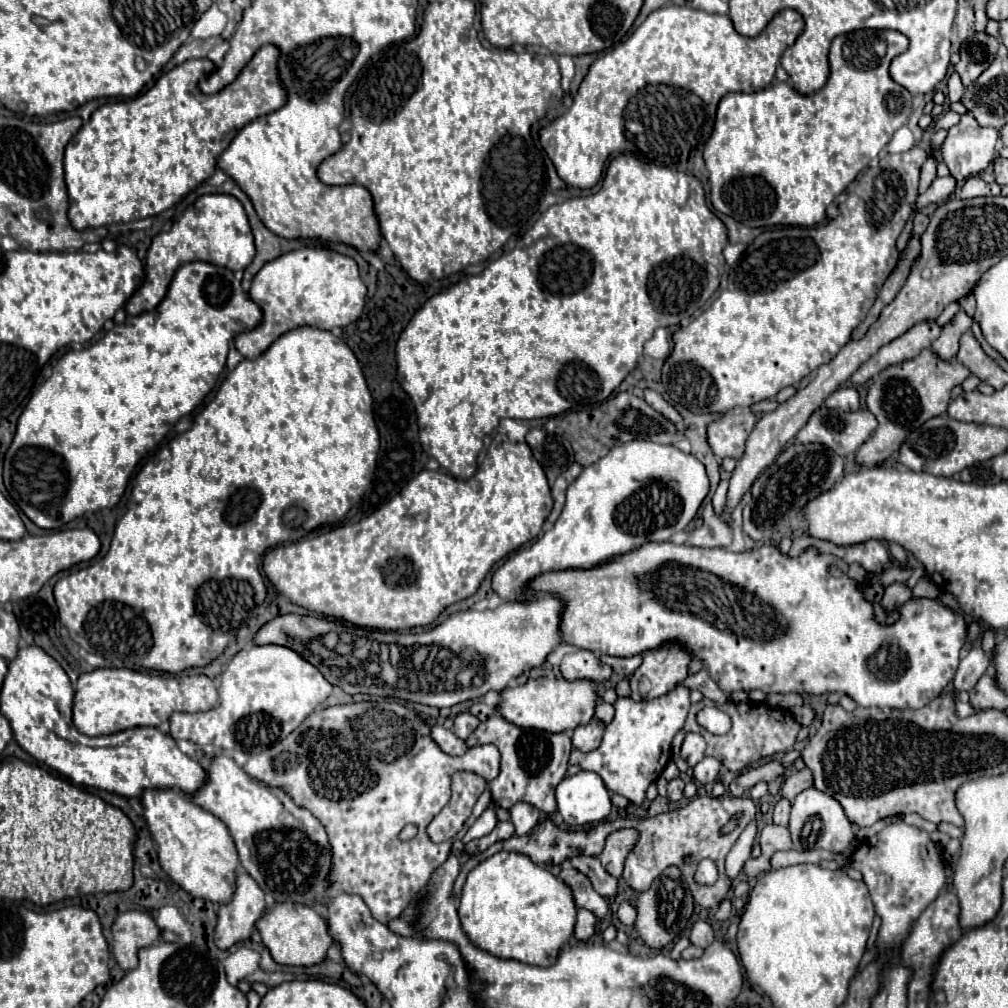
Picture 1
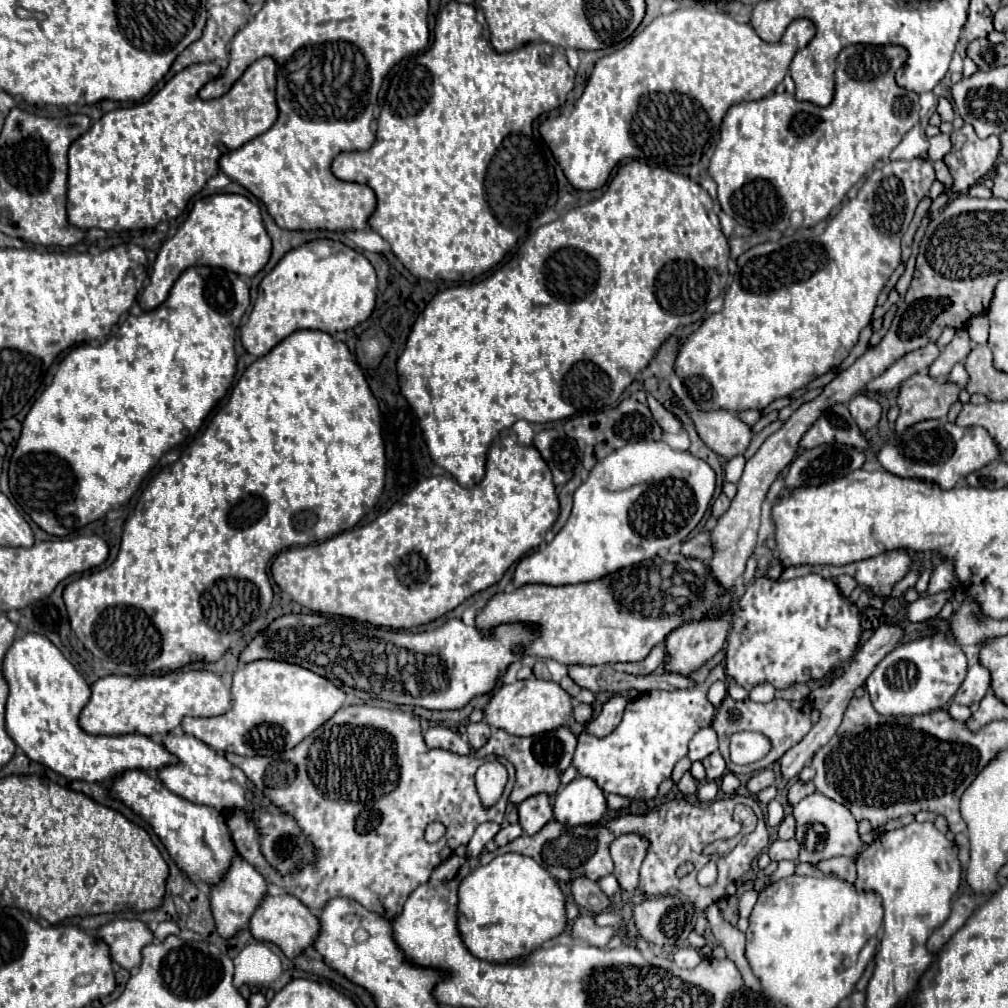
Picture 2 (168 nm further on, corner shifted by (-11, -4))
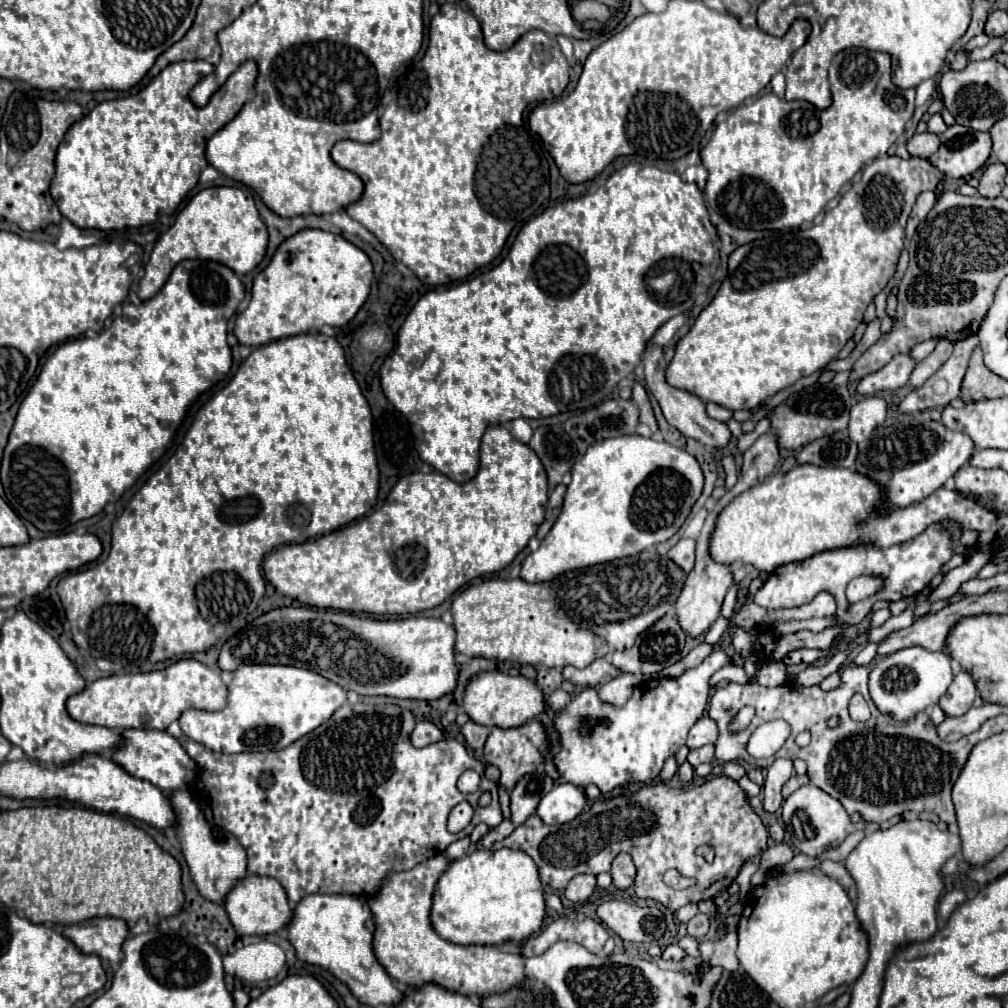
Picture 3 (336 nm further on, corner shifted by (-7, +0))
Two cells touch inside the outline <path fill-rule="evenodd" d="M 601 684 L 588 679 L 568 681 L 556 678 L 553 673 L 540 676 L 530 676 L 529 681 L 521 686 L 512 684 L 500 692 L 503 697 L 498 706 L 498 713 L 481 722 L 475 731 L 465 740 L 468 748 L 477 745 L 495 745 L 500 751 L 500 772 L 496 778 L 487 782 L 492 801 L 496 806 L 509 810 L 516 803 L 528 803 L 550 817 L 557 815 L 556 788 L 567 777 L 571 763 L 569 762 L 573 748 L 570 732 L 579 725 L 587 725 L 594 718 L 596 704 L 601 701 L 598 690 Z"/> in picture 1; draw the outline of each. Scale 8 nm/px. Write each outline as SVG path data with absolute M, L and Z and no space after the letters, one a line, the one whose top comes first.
M553 673L530 676L526 684L512 684L500 692L504 700L499 703L498 713L518 727L540 729L547 733L570 733L594 718L596 704L601 701L598 694L600 687L601 684L588 679L557 679Z
M495 713L481 722L465 740L468 748L477 745L495 745L500 751L500 772L496 778L487 782L492 801L496 806L509 810L516 803L528 803L550 817L557 815L556 788L567 777L573 748L570 733L547 733L540 729L523 728L506 721Z

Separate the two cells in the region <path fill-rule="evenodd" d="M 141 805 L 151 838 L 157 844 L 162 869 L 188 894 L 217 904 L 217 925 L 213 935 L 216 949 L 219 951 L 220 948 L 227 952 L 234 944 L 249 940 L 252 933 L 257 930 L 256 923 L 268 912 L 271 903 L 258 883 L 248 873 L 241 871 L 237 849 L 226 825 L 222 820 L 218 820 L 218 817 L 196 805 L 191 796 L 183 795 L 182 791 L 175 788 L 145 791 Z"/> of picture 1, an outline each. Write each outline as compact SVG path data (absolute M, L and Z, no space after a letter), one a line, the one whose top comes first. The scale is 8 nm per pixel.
M175 788L145 791L141 805L151 838L157 844L159 864L162 869L188 894L211 901L218 907L230 903L237 887L236 880L241 866L234 841L222 820L218 820L218 817L202 809L200 805L196 805L191 796L183 795L182 791Z
M240 871L236 885L232 901L217 908L217 925L213 936L218 951L220 948L227 952L234 944L249 940L257 930L256 923L271 905L248 873Z

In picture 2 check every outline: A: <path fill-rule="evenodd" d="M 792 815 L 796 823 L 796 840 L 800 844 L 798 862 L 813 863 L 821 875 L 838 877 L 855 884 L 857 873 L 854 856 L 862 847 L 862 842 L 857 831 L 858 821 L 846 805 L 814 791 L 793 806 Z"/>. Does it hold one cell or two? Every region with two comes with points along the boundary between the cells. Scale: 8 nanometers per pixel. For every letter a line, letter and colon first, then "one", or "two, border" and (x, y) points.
A: two, border (853, 858), (844, 855), (832, 856), (819, 860), (815, 864)

